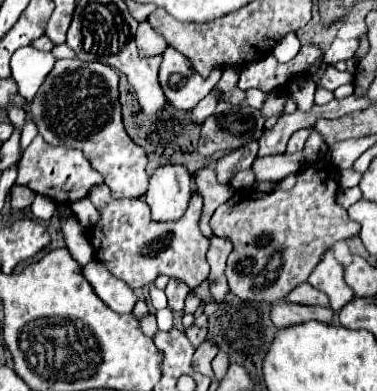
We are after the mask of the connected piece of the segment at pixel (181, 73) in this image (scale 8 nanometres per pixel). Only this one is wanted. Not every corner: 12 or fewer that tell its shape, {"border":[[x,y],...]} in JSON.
{"border":[[177,49],[163,51],[159,85],[177,109],[191,111],[221,79],[197,75]]}

